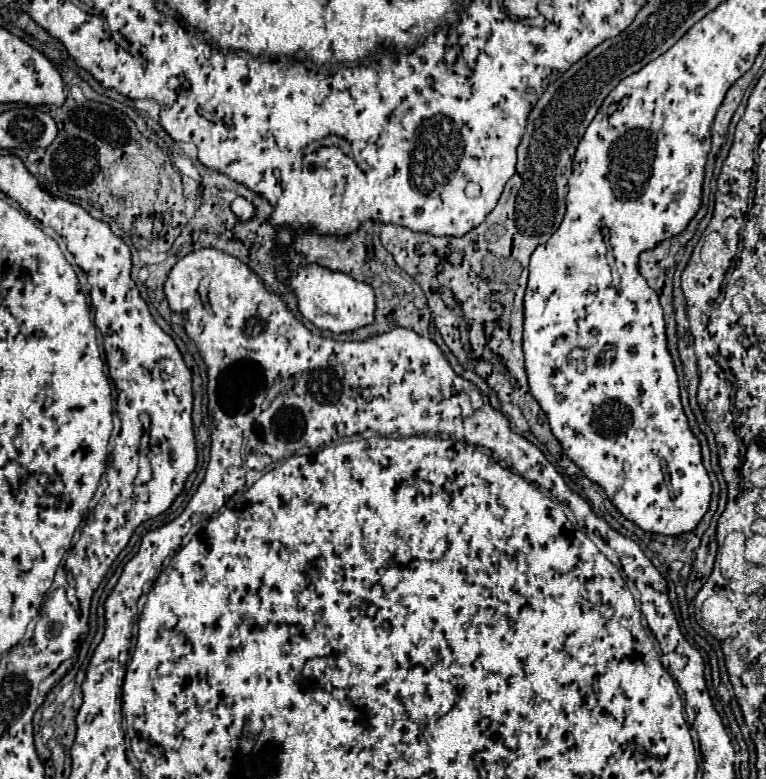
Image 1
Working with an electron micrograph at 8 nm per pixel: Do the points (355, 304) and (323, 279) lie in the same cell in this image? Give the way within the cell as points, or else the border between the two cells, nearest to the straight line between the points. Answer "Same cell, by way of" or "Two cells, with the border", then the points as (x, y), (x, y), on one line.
Same cell, by way of (358, 303)

